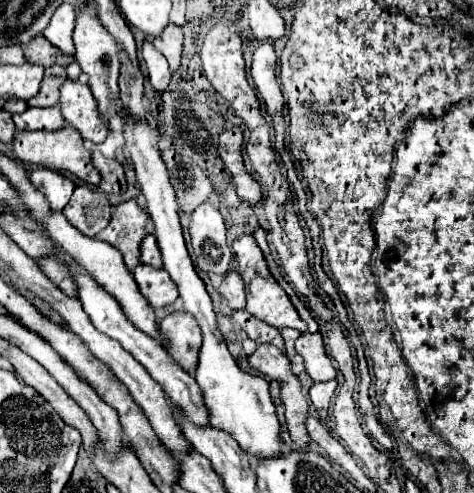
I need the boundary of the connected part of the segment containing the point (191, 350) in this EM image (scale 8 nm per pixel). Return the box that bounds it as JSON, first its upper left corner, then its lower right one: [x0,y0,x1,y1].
[159,312,201,374]

